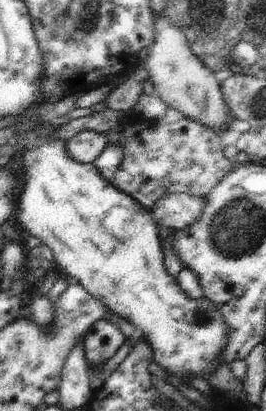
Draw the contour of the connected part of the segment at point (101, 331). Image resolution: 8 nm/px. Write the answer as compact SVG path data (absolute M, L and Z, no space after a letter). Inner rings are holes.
M104 317L100 321L96 321L84 337L84 345L86 345L86 359L90 363L90 371L94 371L94 367L98 363L110 361L116 351L120 349L120 345L124 343L124 335L120 333L120 329L112 323L108 323Z

